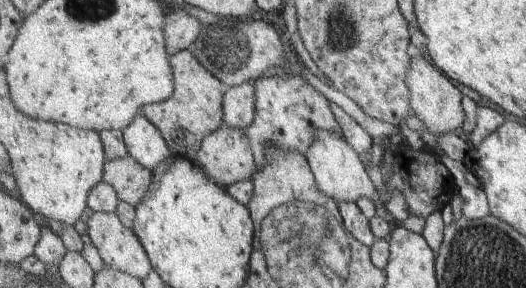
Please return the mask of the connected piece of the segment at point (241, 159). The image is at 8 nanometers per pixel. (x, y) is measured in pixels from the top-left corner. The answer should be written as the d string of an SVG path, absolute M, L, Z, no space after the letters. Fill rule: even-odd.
M223 126L205 138L204 146L201 146L201 150L197 152L195 162L205 170L205 174L209 174L213 182L225 188L243 180L253 180L258 171L249 138L245 136L243 129L231 126Z

